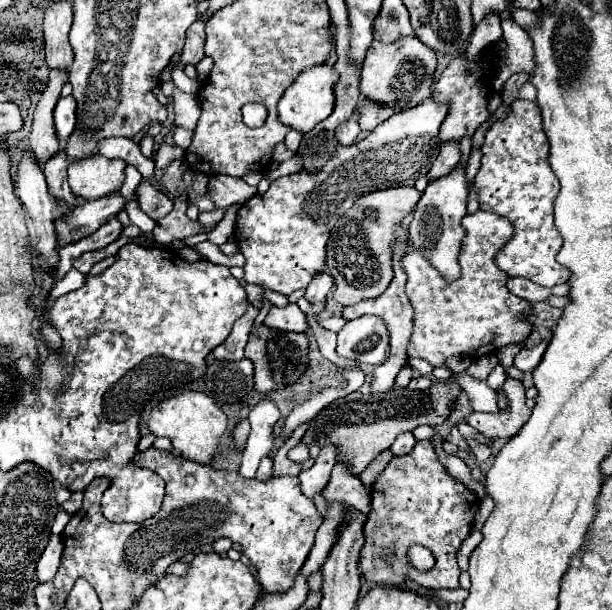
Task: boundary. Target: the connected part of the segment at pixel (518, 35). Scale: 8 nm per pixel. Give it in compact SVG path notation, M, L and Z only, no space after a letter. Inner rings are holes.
M512 18L501 21L503 38L507 42L507 64L492 81L495 92L502 90L503 84L514 73L532 73L535 68L533 42L528 33Z

